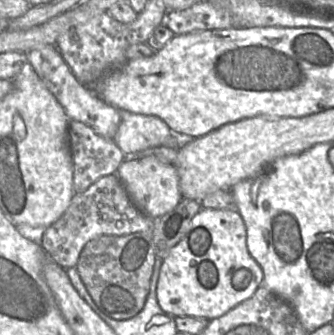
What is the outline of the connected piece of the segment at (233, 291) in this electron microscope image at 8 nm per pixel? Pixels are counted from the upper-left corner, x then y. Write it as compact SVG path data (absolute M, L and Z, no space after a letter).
M202 208L186 235L165 257L158 278L157 301L172 317L216 319L251 298L263 283L261 266L247 248L247 229L238 211Z

